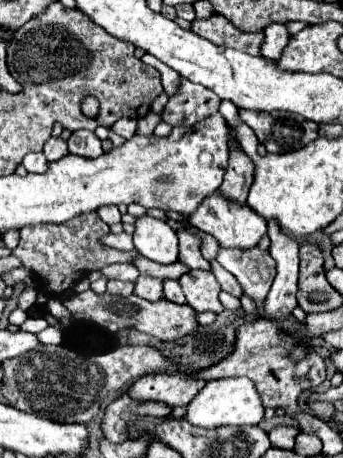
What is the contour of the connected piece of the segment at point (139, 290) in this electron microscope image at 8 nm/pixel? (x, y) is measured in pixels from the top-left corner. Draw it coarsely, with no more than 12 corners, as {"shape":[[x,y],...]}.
{"shape":[[152,276],[136,280],[134,294],[158,302],[164,298],[162,280]]}

